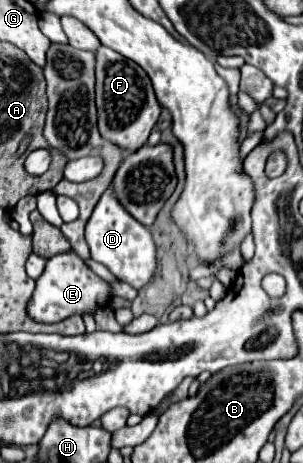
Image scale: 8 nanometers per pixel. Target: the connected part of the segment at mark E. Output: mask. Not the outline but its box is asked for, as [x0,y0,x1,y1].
[27,251,111,323]

